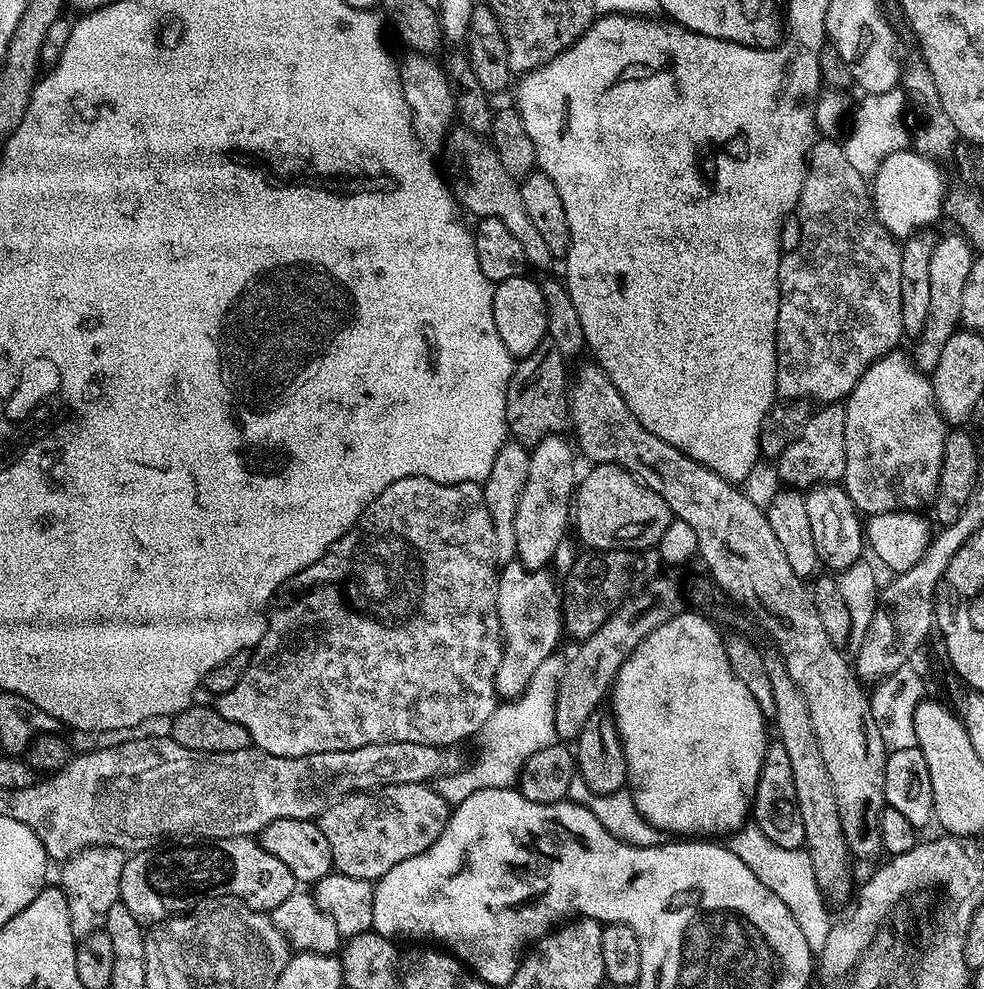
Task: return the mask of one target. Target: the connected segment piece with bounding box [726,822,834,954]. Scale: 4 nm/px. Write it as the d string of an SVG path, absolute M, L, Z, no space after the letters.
M755 822L745 823L740 831L731 833L727 837L726 846L734 854L738 854L738 858L742 858L742 862L746 862L746 866L750 866L754 874L758 874L762 886L769 888L786 905L786 910L794 914L794 922L798 922L806 937L806 946L810 946L813 954L819 954L829 937L834 916L832 912L828 913L830 904L818 886L818 878L814 878L814 862L810 862L807 850L786 850L786 846L770 842L770 838L762 834Z

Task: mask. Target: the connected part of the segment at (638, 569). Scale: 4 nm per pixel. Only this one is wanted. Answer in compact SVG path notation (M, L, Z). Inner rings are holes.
M615 548L609 552L593 551L588 557L578 557L572 564L572 573L562 580L564 632L572 635L576 642L590 638L590 634L604 625L629 596L661 572L660 555L655 548Z

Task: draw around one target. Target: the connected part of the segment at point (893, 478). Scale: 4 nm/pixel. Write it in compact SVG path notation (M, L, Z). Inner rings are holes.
M900 351L876 359L844 402L846 470L842 488L858 512L868 516L929 507L940 484L948 426L936 404L931 379Z

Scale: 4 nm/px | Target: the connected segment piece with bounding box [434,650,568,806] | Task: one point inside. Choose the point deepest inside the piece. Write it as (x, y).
(518, 728)

